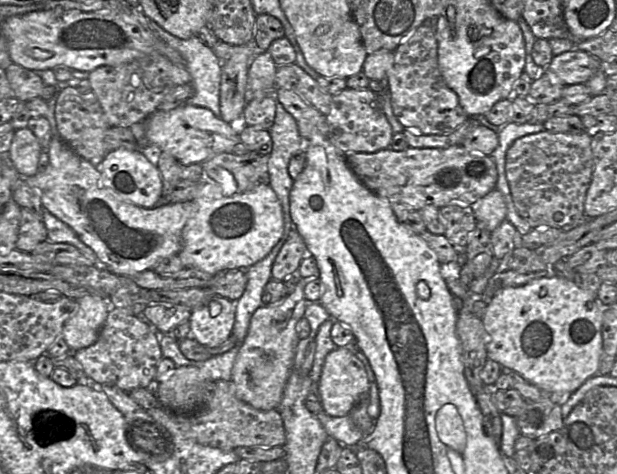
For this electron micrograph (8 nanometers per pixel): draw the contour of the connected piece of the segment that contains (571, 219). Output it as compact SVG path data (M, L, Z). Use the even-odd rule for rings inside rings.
M549 132L529 134L514 141L505 159L505 174L514 206L531 229L549 226L569 230L579 226L585 215L584 202L592 179L594 157L590 132L580 134Z

